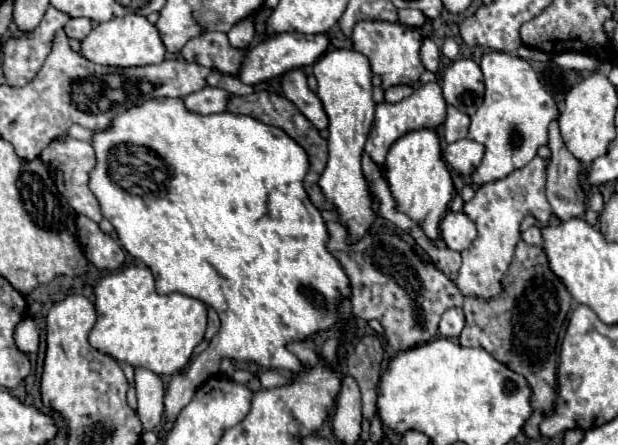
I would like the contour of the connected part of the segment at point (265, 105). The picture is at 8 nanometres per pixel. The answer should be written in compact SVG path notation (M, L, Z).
M254 92L254 94L250 94L250 96L232 96L232 98L230 98L230 104L228 104L228 112L254 116L256 120L260 120L260 122L264 122L264 124L272 124L272 126L276 126L276 128L282 128L292 140L296 140L296 142L306 150L306 154L308 154L308 158L310 158L310 170L308 170L308 174L306 174L306 178L304 178L304 188L306 188L310 200L312 200L318 208L326 208L326 210L328 210L328 202L324 200L324 196L322 196L322 192L320 192L320 188L318 188L318 178L320 178L320 174L322 174L322 170L324 170L324 166L326 166L326 156L328 156L328 152L326 152L326 140L324 140L324 138L318 134L318 130L306 120L306 116L302 116L302 114L298 112L298 108L294 108L294 104L292 104L288 98L278 96L278 94L274 94L274 92Z

